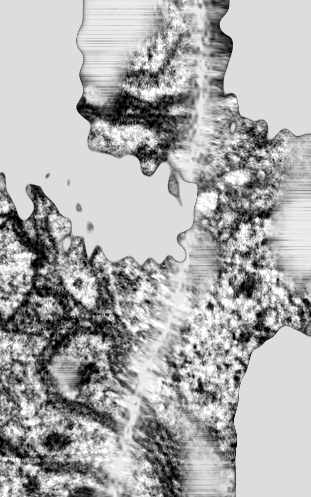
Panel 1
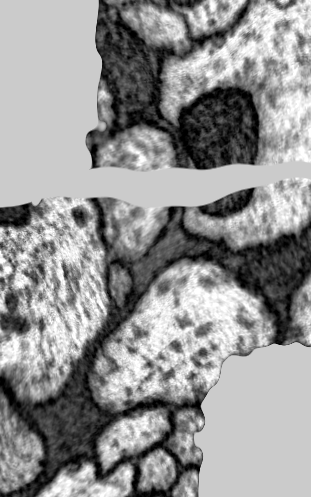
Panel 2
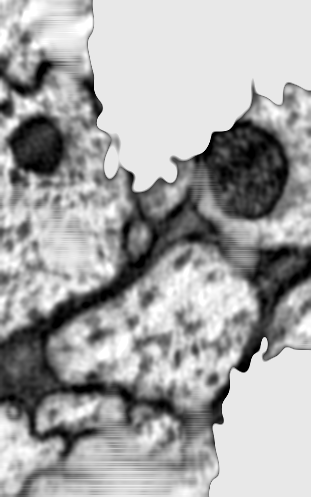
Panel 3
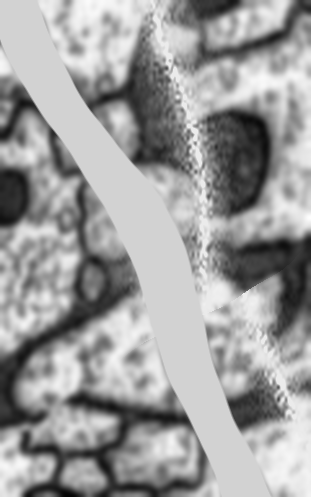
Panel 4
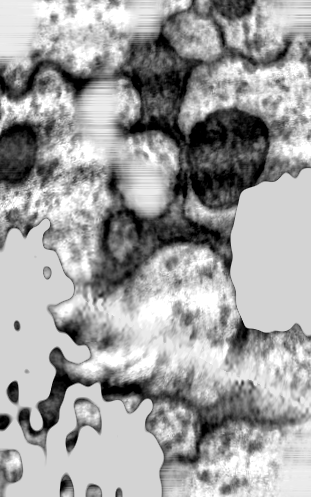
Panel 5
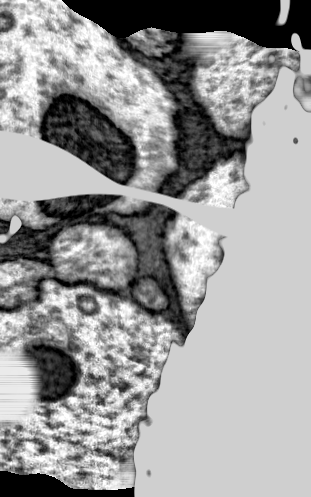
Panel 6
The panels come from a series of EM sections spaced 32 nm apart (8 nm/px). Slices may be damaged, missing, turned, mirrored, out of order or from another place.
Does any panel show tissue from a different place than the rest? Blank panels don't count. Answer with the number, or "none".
1

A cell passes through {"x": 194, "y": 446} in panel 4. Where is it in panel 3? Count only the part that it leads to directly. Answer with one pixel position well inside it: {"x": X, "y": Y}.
{"x": 152, "y": 437}

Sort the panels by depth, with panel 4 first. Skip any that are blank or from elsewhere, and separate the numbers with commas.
4, 6, 2, 5, 3

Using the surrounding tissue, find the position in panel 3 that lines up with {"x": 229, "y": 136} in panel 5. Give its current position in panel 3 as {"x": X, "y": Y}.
{"x": 246, "y": 149}

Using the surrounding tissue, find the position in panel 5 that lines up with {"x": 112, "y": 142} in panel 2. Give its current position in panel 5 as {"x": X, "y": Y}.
{"x": 133, "y": 137}

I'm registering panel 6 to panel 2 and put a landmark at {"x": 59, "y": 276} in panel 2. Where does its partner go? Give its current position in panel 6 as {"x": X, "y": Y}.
{"x": 139, "y": 369}

